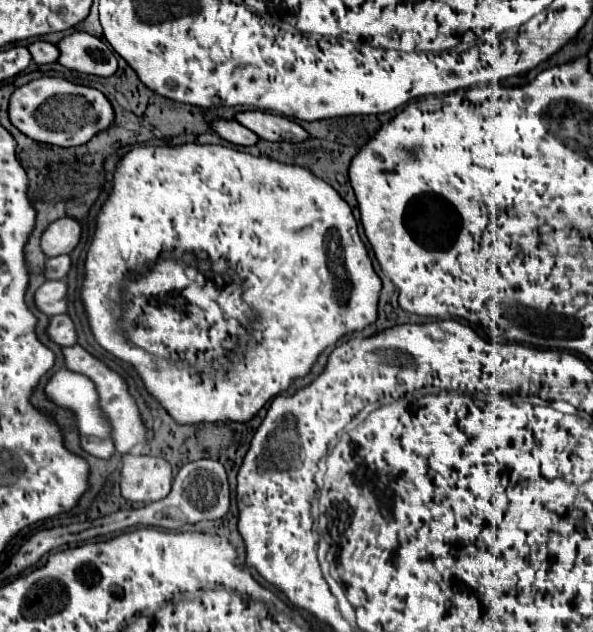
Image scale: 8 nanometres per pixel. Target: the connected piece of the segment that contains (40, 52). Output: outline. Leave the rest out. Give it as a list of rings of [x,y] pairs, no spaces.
[[[31,42],[27,46],[27,50],[31,52],[31,58],[35,64],[49,64],[49,62],[55,62],[57,56],[59,56],[59,50],[55,44],[49,44],[49,42]]]

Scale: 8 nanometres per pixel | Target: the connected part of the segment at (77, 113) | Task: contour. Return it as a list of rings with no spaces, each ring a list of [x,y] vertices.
[[[39,78],[19,86],[9,98],[9,122],[27,138],[51,146],[79,146],[113,124],[113,106],[95,88],[73,84],[65,78]]]

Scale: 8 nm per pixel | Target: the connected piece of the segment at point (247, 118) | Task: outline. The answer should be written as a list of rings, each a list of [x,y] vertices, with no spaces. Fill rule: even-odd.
[[[247,110],[247,112],[235,114],[235,120],[241,126],[255,132],[259,138],[271,140],[271,142],[283,142],[283,140],[285,142],[301,142],[301,140],[305,140],[309,136],[293,120],[287,120],[283,116],[275,116],[275,114],[269,114],[269,112]]]

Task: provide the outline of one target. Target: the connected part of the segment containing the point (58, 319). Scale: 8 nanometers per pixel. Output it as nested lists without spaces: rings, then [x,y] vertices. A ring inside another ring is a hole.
[[[59,314],[59,316],[53,316],[49,320],[49,326],[47,326],[47,336],[51,342],[59,344],[59,346],[71,346],[75,344],[75,328],[73,328],[73,322],[67,314]]]

